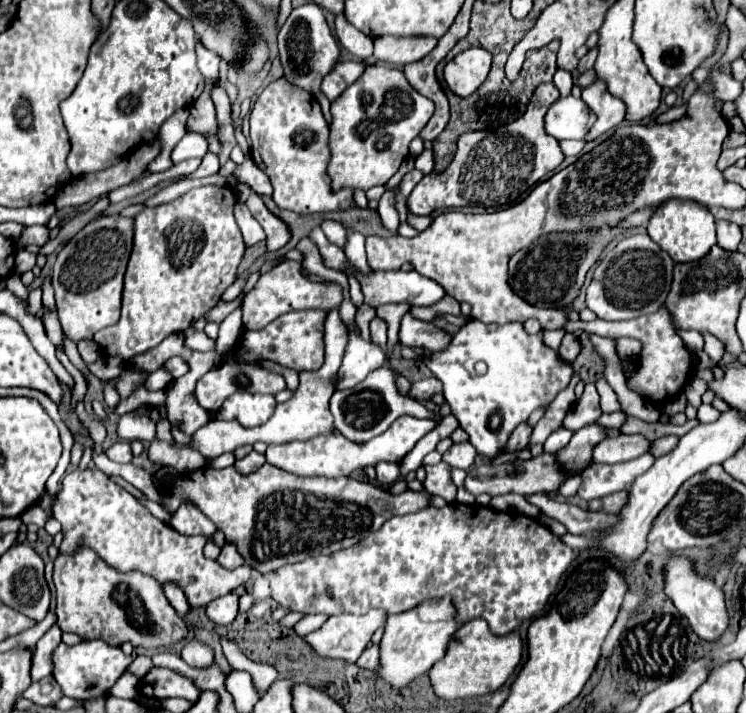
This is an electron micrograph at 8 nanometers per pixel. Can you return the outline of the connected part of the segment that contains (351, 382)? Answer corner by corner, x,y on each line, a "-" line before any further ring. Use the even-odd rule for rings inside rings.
346,324
346,330
348,330
348,346
344,352
342,366
338,370
336,390
354,388
372,370
384,366
384,362
386,362
382,350
376,344
366,342
352,324

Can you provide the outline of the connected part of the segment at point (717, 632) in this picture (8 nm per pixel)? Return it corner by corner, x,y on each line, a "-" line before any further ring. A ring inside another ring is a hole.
674,556
668,560
666,568
666,594
674,602
680,614
684,614
690,620
692,630
706,642
718,640
724,630
728,628
728,612
724,604
724,594
722,590
708,578
702,578
700,574
694,572
692,562
684,556

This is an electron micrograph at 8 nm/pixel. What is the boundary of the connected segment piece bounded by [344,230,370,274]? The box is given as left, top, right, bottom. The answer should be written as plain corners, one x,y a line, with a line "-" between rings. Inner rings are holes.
352,230
350,234
348,234
348,244
346,244
346,256
348,256
348,260
360,270
360,272
364,272
364,274
368,274
370,272
370,266
368,266
368,262
366,262
366,252
364,252
364,236
360,234
360,232
356,232
356,230

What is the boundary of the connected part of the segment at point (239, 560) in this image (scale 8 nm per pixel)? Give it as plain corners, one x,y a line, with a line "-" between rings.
226,542
226,544
222,546
222,552
220,552
220,556
218,556
218,562
220,562
222,566
226,566
228,570
232,570
232,568
242,566
242,564
244,564
244,558
242,558
242,554
238,552
238,548
236,548
234,542

